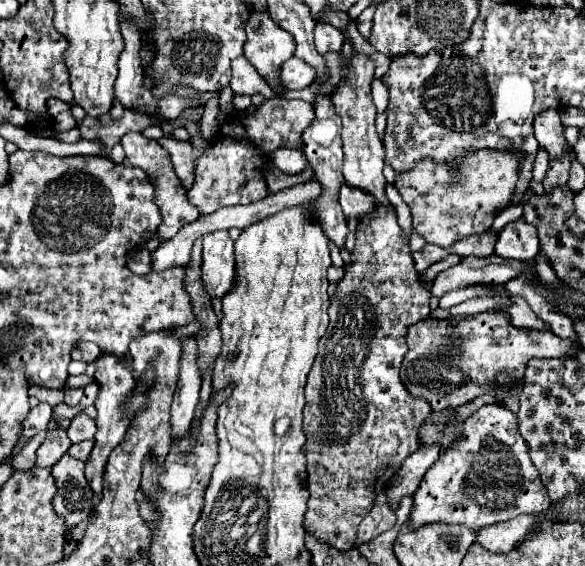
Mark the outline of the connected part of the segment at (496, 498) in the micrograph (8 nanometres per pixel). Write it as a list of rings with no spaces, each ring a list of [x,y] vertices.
[[[489,404],[479,408],[467,418],[463,436],[427,470],[423,482],[413,494],[409,528],[417,530],[431,522],[443,522],[443,524],[463,524],[475,530],[475,528],[485,528],[487,524],[499,524],[503,520],[511,520],[511,516],[543,514],[545,510],[549,510],[549,506],[551,500],[539,478],[537,468],[529,458],[527,442],[517,430],[517,416],[511,410],[503,408],[501,404]]]

